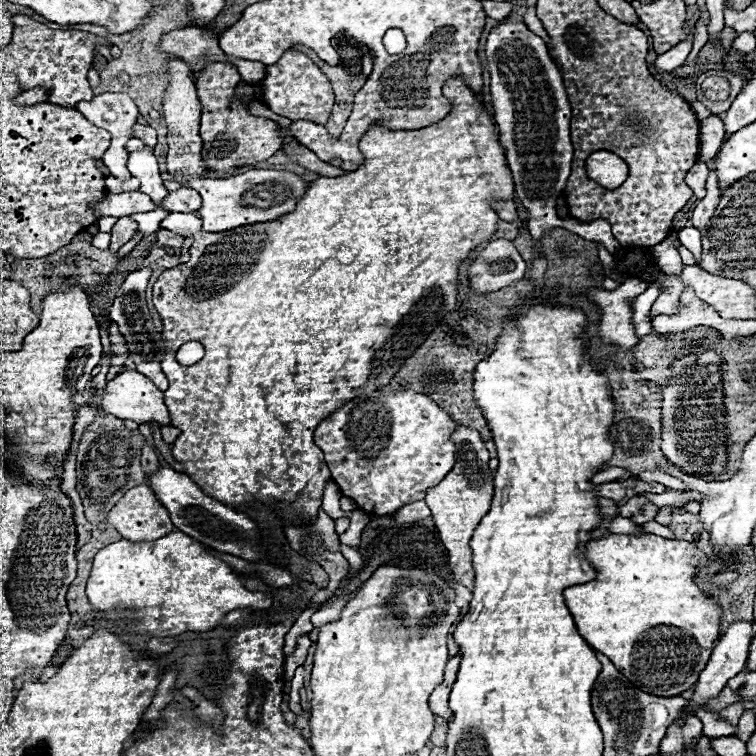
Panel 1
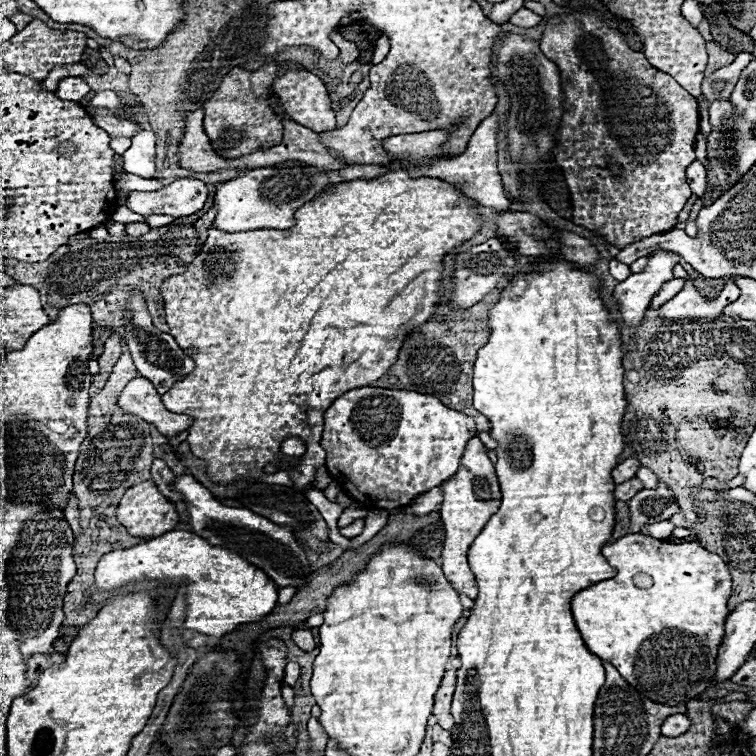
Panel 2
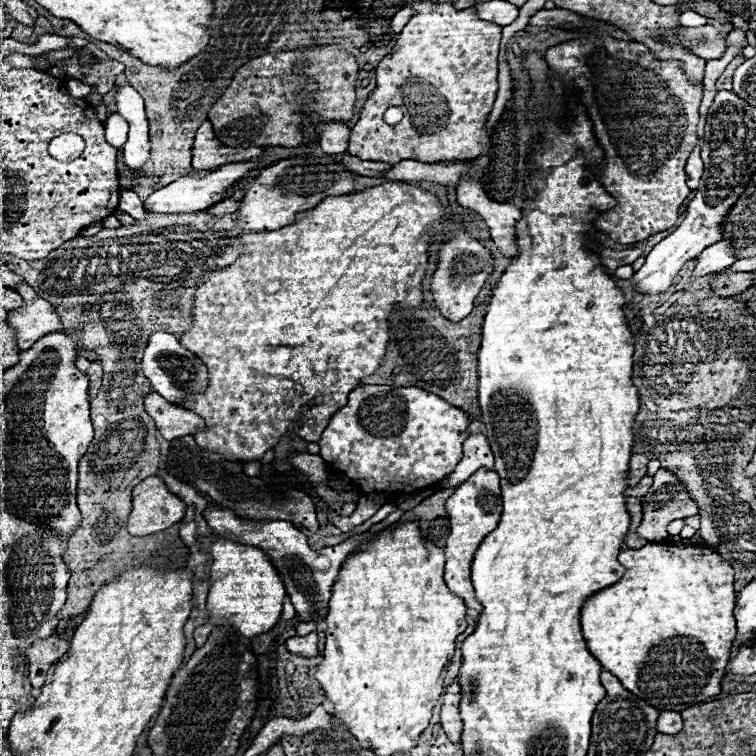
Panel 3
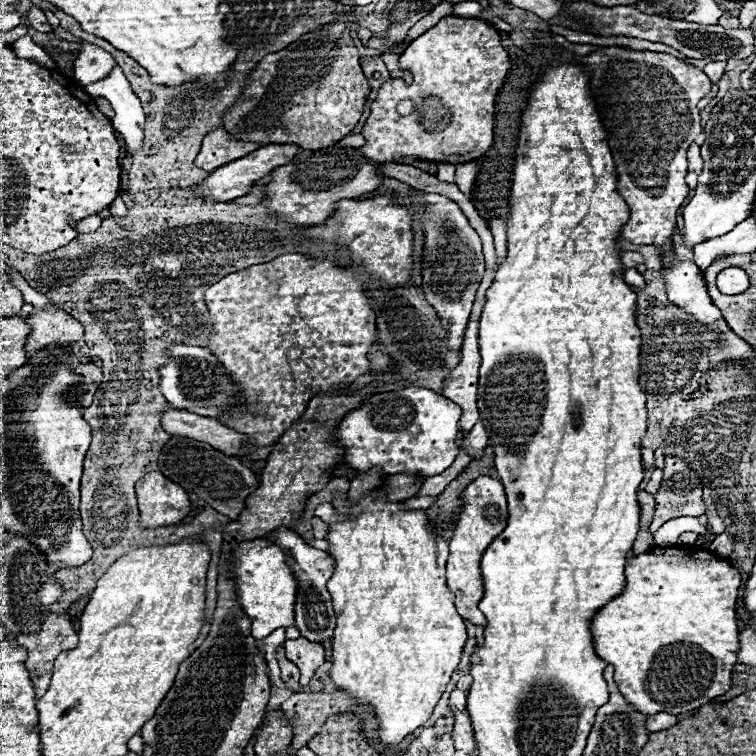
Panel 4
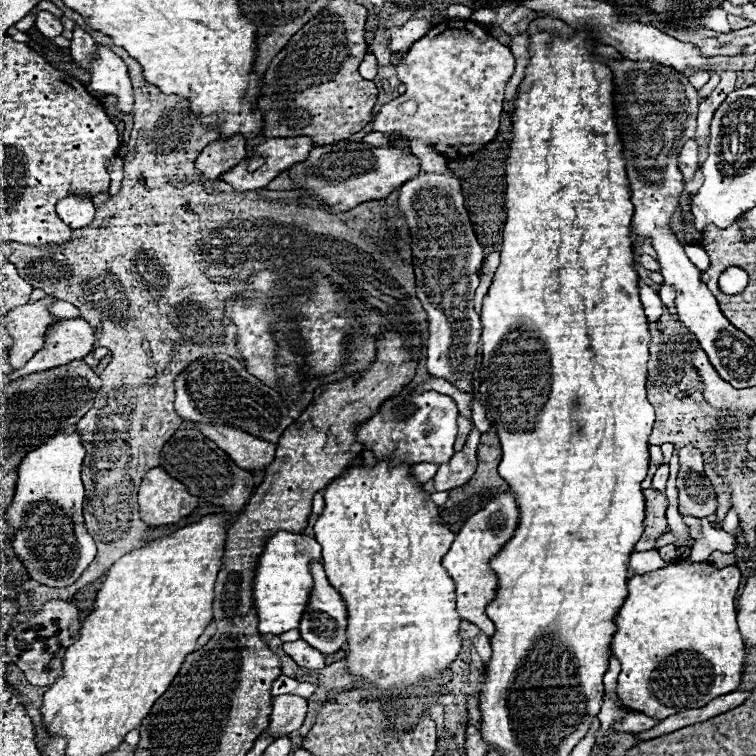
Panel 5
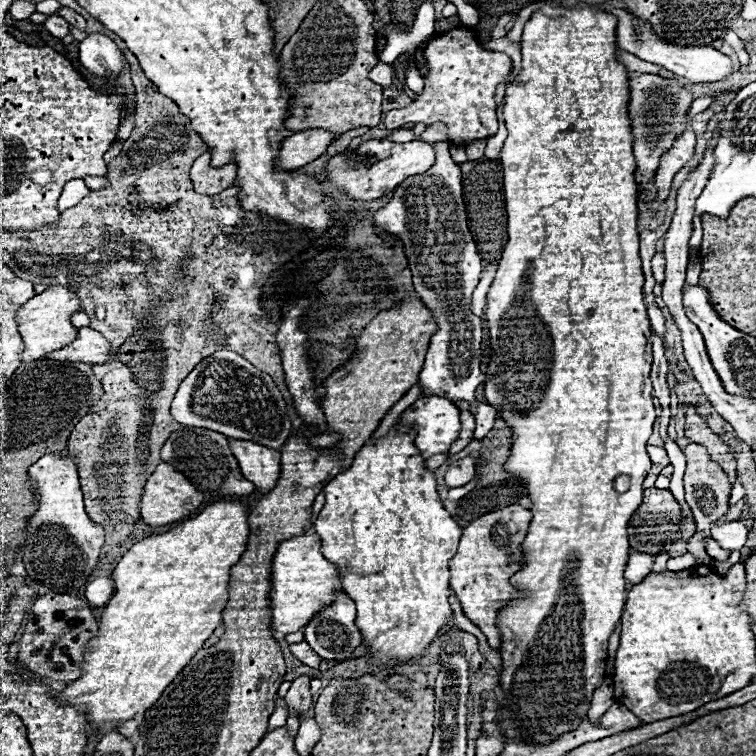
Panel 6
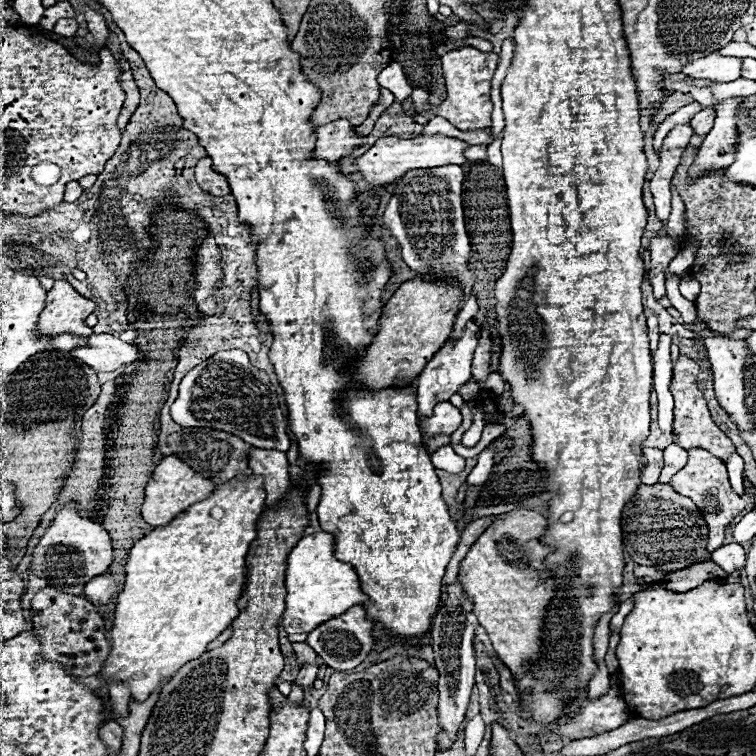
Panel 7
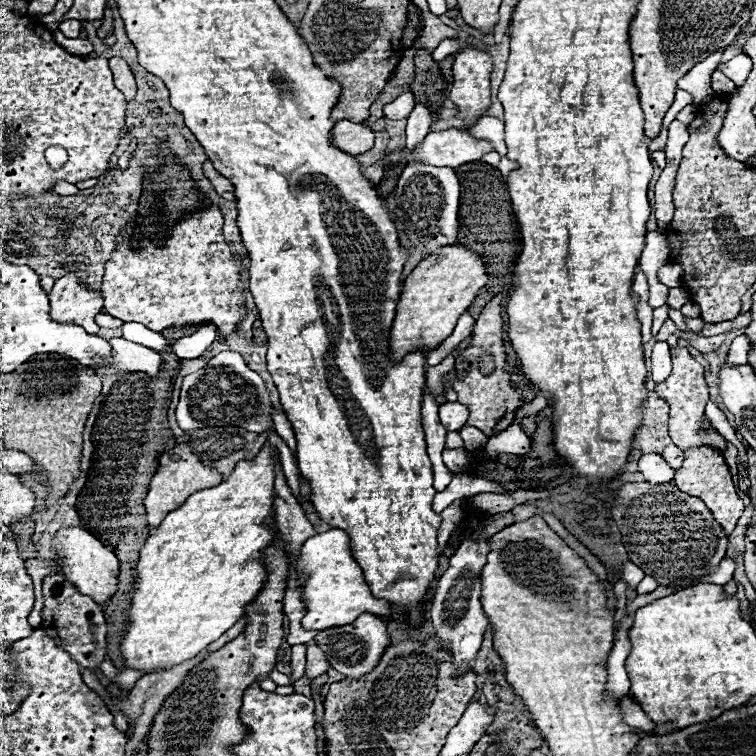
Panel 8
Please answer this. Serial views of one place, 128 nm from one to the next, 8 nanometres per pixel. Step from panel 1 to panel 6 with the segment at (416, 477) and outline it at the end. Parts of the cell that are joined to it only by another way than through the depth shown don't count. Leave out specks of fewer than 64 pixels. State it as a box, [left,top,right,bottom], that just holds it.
[400,398,460,458]

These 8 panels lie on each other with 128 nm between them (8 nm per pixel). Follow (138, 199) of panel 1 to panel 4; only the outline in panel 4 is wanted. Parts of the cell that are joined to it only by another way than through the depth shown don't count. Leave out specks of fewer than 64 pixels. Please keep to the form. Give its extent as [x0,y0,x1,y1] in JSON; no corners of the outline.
[198,144,300,202]

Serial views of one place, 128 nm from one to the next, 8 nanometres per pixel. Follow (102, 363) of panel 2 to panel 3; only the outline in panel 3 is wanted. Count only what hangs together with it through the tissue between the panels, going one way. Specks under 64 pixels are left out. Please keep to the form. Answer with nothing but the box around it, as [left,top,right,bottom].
[86,360,102,398]

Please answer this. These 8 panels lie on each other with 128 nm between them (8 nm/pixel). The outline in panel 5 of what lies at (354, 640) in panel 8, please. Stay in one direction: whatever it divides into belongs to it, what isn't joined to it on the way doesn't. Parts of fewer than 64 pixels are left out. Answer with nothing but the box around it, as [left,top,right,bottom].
[300,564,348,654]

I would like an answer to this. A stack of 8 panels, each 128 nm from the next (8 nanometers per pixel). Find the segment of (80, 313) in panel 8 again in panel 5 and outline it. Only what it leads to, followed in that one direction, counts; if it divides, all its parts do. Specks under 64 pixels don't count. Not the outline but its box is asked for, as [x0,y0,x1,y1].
[2,296,56,368]

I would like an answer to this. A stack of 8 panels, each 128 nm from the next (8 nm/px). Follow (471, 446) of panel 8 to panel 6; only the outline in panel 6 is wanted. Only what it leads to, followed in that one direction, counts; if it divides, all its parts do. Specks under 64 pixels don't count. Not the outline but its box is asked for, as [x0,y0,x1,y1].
[374,142,486,414]

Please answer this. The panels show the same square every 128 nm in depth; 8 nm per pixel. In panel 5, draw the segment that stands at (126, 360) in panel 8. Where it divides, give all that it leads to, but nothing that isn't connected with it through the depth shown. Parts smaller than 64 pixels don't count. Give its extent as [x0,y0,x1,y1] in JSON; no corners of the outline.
[8,318,96,380]

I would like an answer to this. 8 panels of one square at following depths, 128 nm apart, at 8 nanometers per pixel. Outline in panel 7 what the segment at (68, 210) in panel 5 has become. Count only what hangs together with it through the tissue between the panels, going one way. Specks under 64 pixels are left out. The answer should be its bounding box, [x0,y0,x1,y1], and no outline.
[64,182,82,202]

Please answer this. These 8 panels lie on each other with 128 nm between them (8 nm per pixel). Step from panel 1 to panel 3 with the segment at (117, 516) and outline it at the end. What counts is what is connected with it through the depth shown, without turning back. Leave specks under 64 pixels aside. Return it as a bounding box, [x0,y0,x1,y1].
[126,476,184,536]

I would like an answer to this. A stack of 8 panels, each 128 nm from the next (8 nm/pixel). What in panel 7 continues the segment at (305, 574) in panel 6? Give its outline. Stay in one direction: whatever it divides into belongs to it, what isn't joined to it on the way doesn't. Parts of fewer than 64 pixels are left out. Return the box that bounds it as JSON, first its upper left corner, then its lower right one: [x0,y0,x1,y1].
[282,532,366,634]

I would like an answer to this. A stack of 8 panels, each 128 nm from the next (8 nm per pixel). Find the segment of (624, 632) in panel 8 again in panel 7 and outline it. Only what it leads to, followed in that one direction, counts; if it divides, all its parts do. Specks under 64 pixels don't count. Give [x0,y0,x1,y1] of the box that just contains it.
[552,672,628,742]

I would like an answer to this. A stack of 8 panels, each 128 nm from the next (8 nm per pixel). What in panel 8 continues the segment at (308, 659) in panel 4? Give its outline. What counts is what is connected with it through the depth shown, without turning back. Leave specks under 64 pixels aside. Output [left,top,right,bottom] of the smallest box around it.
[290,646,306,682]

